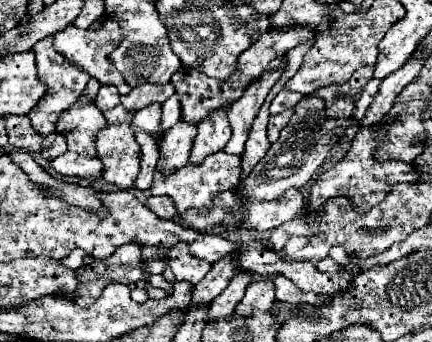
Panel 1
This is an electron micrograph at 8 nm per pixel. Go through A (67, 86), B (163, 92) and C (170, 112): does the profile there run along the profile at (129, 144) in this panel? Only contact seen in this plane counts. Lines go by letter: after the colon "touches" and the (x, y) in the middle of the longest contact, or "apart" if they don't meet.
A: apart
B: touches (127, 107)
C: apart

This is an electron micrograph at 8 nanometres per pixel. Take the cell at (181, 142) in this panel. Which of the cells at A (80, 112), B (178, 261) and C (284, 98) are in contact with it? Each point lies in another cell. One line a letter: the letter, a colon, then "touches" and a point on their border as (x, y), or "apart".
A: apart
B: apart
C: apart

